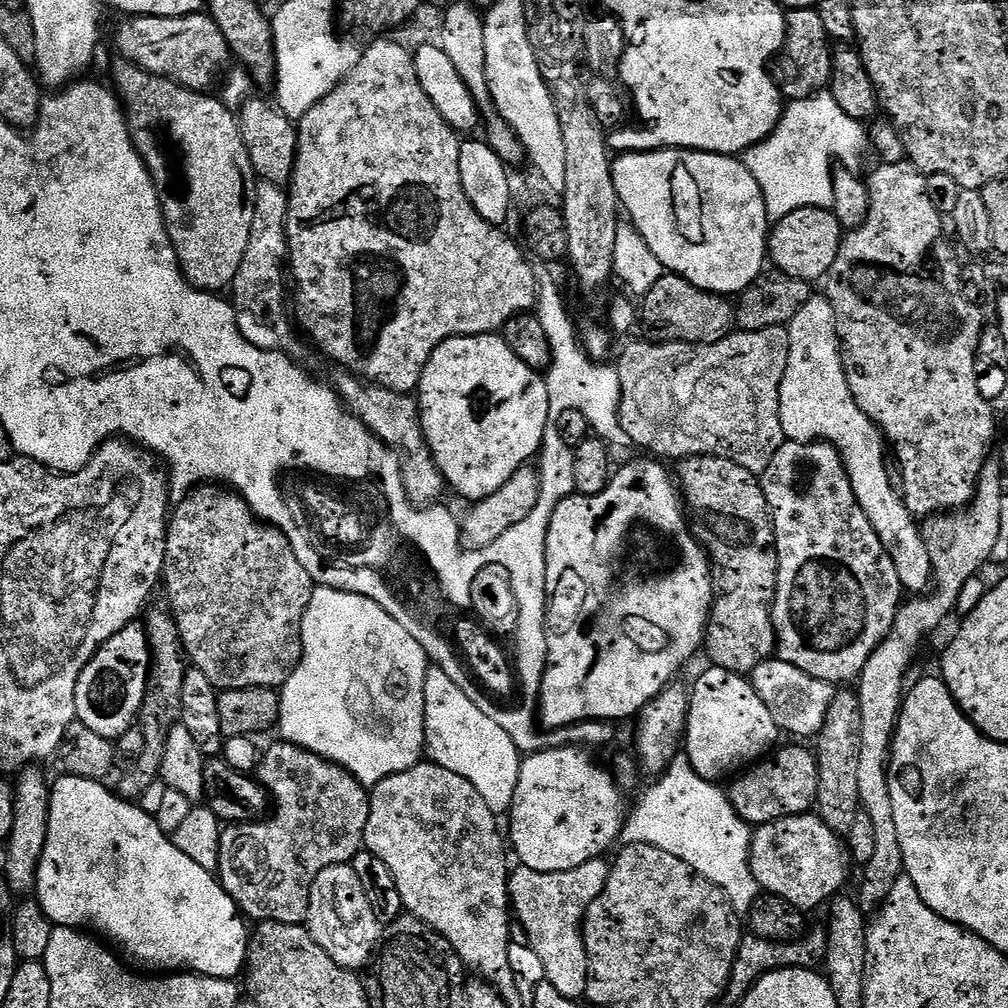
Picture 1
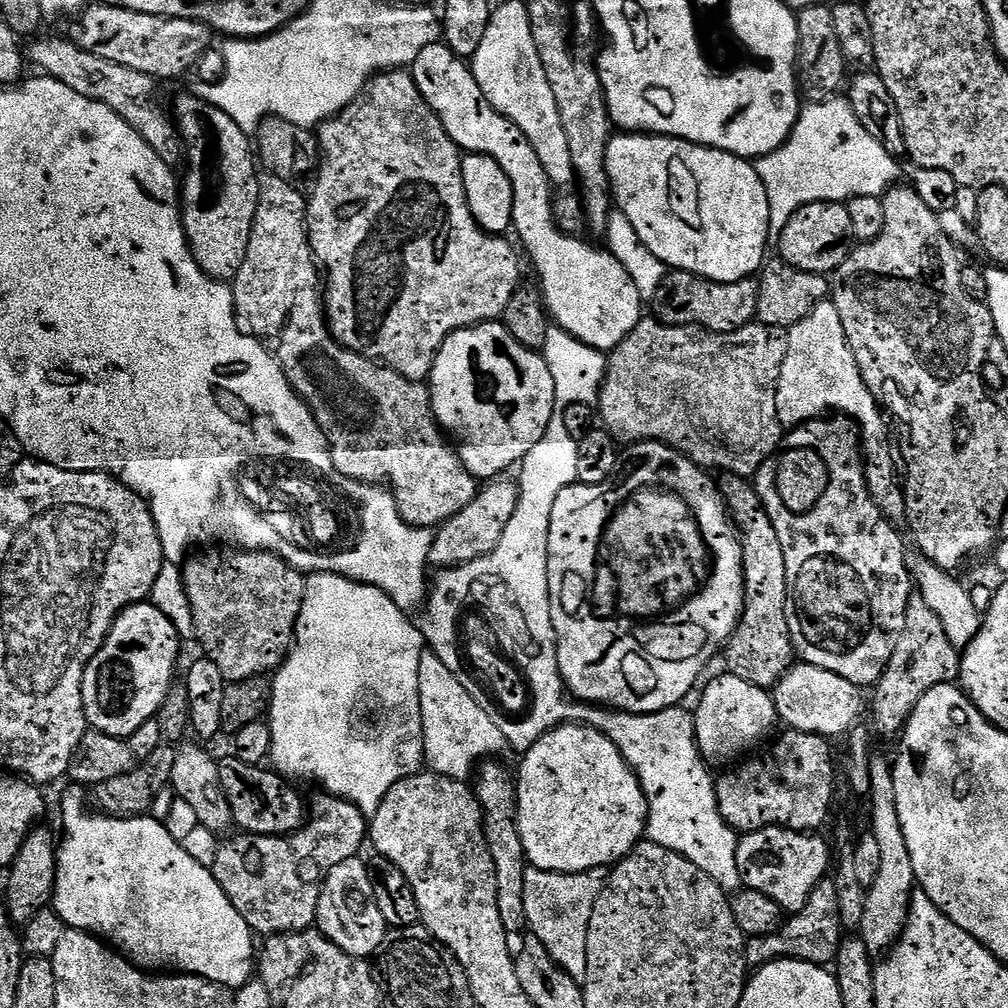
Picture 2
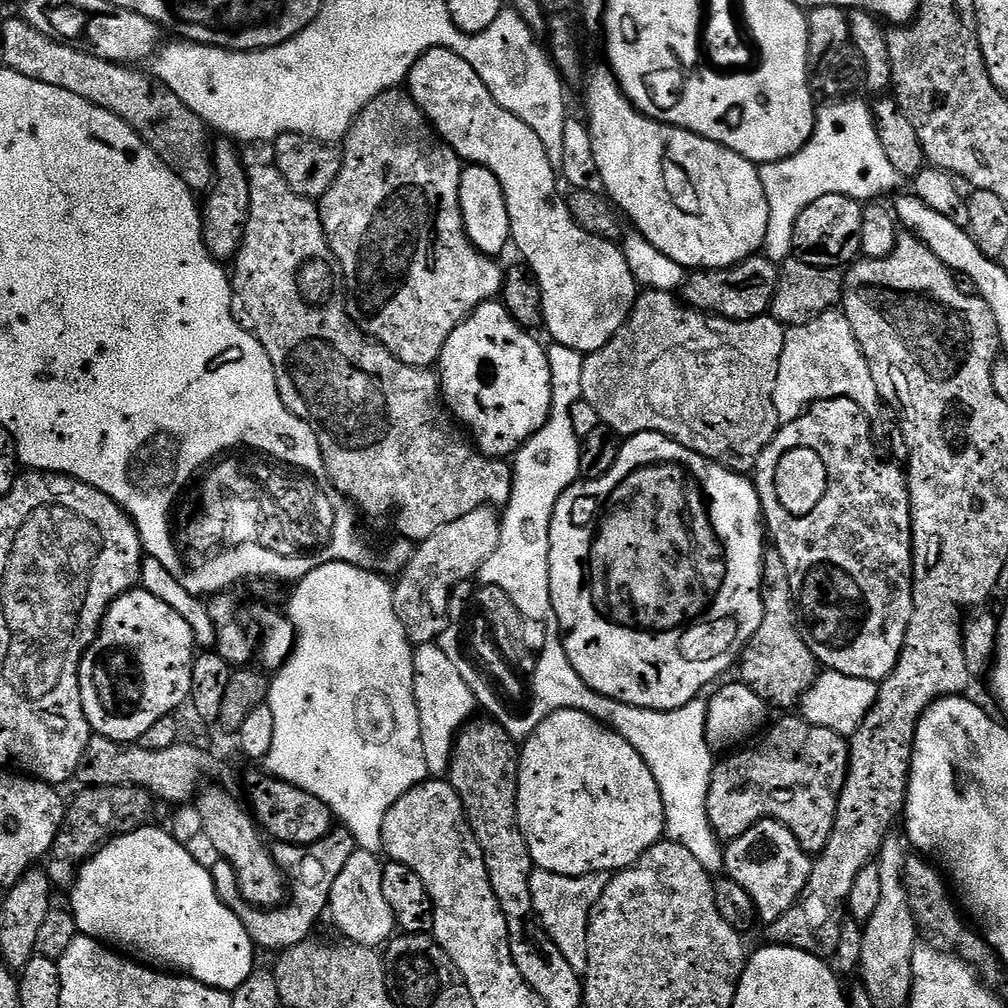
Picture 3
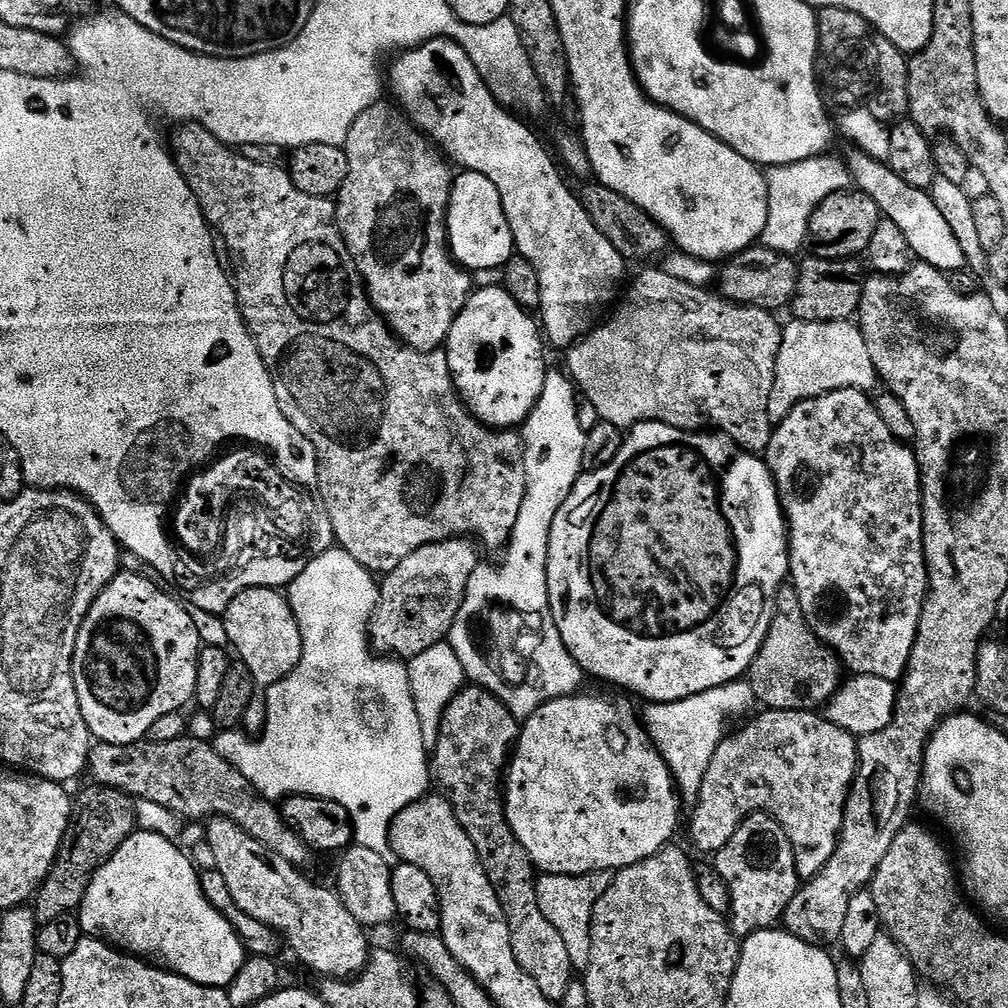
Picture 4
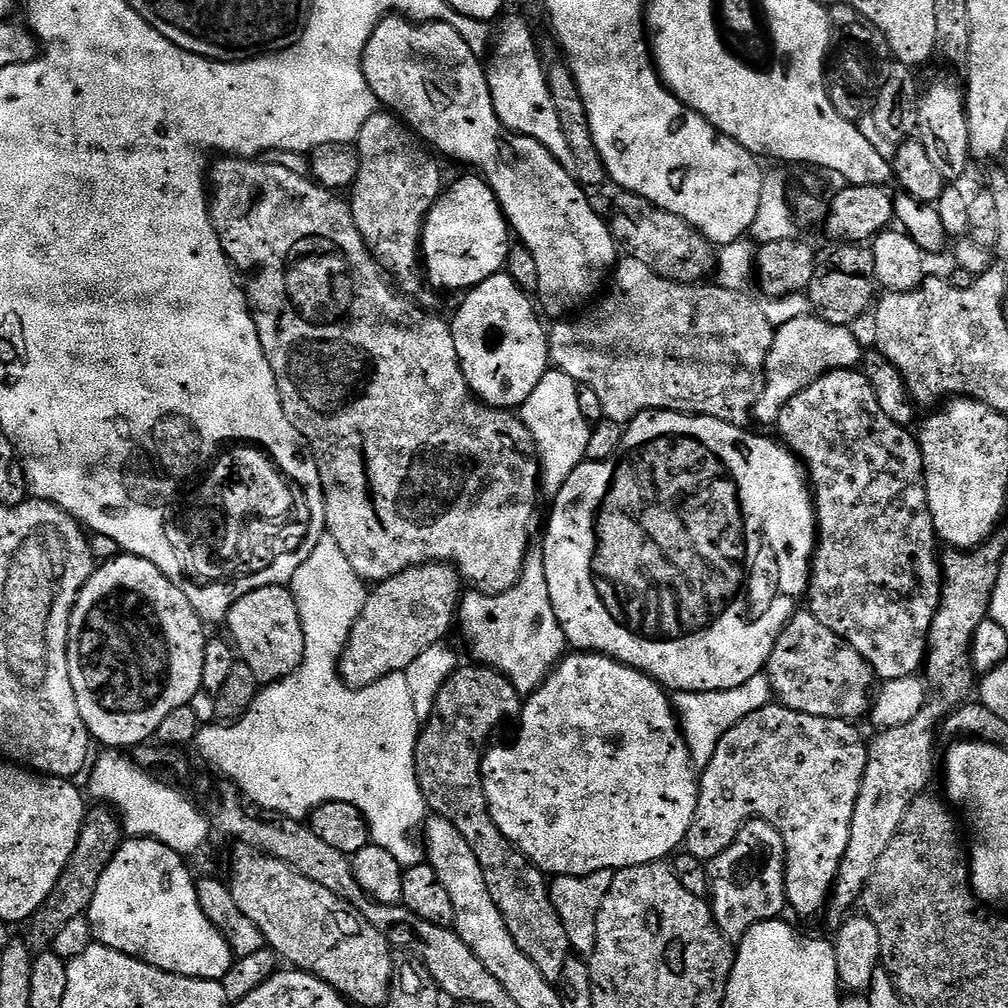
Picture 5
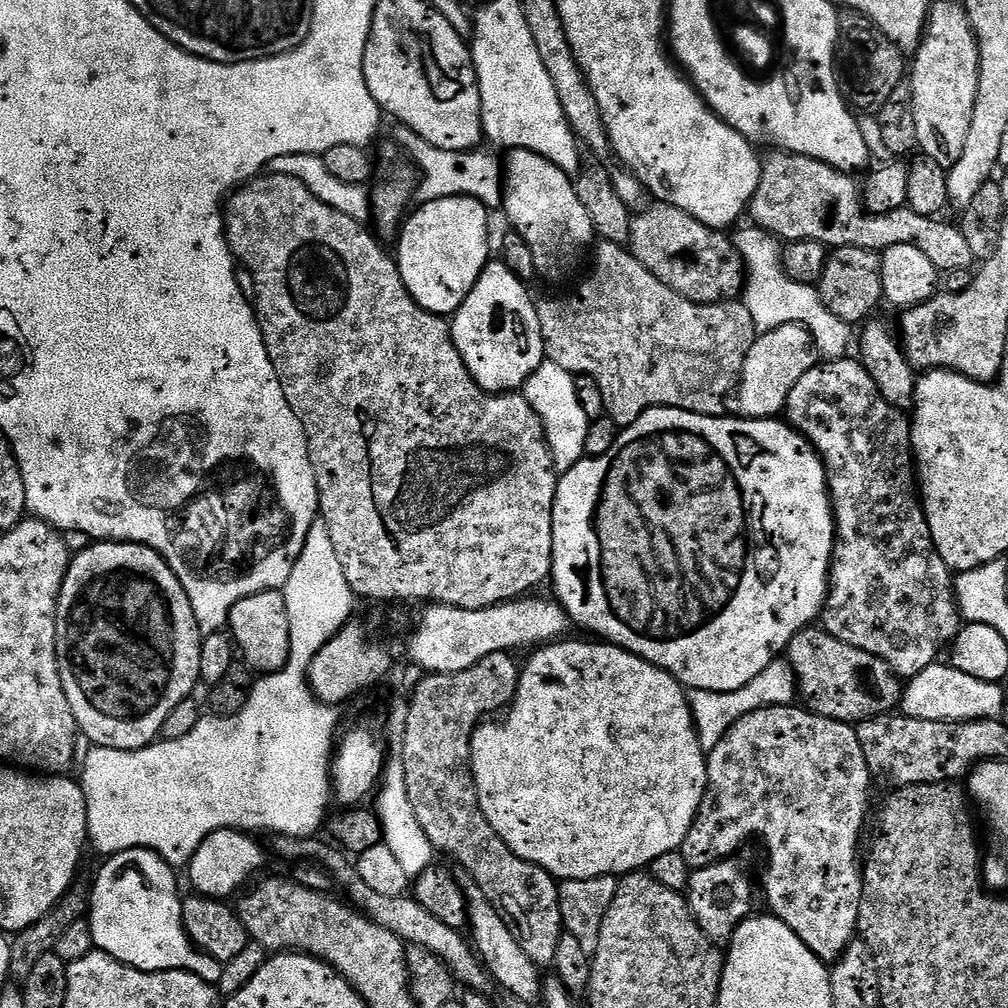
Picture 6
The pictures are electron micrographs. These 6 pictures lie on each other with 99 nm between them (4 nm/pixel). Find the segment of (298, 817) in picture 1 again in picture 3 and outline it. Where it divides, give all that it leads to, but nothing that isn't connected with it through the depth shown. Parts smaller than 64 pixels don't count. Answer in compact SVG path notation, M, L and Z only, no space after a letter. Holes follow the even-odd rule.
M343 826L333 827L328 836L308 847L277 843L272 848L272 856L286 877L290 899L274 908L255 908L250 902L243 900L236 881L236 872L230 866L230 862L222 859L217 862L211 870L212 881L217 894L220 895L220 901L227 904L230 910L234 910L242 926L246 926L246 934L250 934L253 945L260 950L265 948L266 951L272 952L271 954L279 954L290 950L290 946L306 942L315 933L312 931L315 930L320 915L328 912L332 887L338 874L342 874L342 866L350 862L357 850L356 839Z

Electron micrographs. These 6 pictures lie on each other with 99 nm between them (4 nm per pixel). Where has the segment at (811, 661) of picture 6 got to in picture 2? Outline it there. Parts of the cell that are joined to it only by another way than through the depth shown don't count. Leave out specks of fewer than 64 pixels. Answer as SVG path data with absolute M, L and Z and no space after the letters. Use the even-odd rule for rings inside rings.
M728 474L723 479L718 484L720 494L744 545L744 613L722 649L722 657L728 667L725 668L727 675L742 678L742 682L750 682L750 686L771 690L794 663L784 609L788 597L786 558L782 554L782 542L778 542L778 534L755 487L743 476Z

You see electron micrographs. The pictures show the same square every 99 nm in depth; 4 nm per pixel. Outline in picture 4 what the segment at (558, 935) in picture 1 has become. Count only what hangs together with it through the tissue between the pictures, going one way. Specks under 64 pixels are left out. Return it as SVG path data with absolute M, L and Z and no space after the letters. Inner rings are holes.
M598 870L581 876L549 876L541 875L536 881L538 906L542 906L542 914L554 925L562 937L570 953L570 962L577 973L583 974L590 966L590 930L594 906L606 890L612 885L613 870Z

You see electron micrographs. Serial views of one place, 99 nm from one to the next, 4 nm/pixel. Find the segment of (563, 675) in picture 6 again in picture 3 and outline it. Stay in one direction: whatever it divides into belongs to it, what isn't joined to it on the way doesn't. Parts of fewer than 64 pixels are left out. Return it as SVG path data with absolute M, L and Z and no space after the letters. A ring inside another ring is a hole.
M558 710L554 714L550 714L550 718L543 720L523 741L520 748L520 773L518 774L516 809L518 810L520 829L526 838L526 846L532 855L533 865L536 868L554 874L562 874L563 876L585 876L591 872L606 872L609 874L622 872L625 868L639 864L642 854L646 854L646 850L650 850L650 846L659 844L666 832L664 803L662 802L660 787L650 770L650 766L646 766L642 754L638 754L638 750L634 750L634 746L630 746L630 742L626 742L626 738L619 736L614 729L608 728L605 724L600 724L590 714L582 714L582 710Z

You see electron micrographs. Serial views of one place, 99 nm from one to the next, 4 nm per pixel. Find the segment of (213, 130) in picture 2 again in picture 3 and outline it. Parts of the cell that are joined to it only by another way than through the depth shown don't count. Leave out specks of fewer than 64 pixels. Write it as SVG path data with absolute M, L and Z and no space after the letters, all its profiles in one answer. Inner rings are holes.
M220 138L211 149L212 172L216 181L212 184L212 193L208 201L202 204L202 219L204 221L204 241L210 254L216 260L228 262L235 257L236 251L242 246L242 238L246 234L246 222L250 218L250 182L246 164L240 161L240 152L231 139Z

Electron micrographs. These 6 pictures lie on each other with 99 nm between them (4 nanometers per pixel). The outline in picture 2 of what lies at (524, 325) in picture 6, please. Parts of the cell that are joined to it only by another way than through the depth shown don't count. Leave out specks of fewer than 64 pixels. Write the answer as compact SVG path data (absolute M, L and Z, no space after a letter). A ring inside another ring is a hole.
M503 322L475 324L473 328L459 328L452 332L432 362L430 391L432 413L436 423L455 441L460 467L465 468L480 482L487 482L507 473L504 472L507 468L515 469L530 454L530 450L534 450L534 446L542 442L550 426L550 418L557 415L556 380L557 377L544 361L543 355L522 346L522 342L518 342L514 334L506 330Z

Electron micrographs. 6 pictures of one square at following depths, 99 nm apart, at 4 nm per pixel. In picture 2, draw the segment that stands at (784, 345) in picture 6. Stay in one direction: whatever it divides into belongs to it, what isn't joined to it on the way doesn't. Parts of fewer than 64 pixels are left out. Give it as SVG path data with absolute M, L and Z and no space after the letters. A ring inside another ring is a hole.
M831 299L814 306L814 310L810 310L802 322L787 329L787 334L786 362L782 362L776 383L776 405L781 425L791 430L807 420L821 419L825 414L848 417L860 434L862 456L866 461L864 477L874 502L887 520L903 521L906 517L904 489L902 477L894 470L891 453L894 448L891 443L888 444L885 413L858 370L858 362L846 342L846 330L842 330L842 318L838 318L838 310Z

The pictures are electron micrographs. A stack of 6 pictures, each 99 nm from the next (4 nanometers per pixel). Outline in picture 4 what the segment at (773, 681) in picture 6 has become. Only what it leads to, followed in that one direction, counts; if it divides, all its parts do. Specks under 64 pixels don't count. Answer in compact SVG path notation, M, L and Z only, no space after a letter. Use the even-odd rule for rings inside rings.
M741 678L725 684L723 688L711 688L702 694L694 694L690 698L682 698L678 702L665 704L649 703L642 712L642 723L648 730L656 749L667 762L676 782L679 795L685 801L695 801L702 790L702 778L706 778L706 766L710 766L710 758L714 758L714 750L718 750L721 740L726 735L724 727L728 724L728 716L740 716L754 704L752 685Z

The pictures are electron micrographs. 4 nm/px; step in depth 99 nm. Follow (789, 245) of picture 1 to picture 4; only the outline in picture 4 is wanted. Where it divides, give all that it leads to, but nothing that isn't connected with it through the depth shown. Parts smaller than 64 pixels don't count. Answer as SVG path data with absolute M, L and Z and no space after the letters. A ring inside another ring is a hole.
M845 190L830 194L830 198L823 200L818 206L818 210L814 210L814 214L810 218L806 241L807 251L823 260L851 260L863 257L868 251L870 240L874 238L874 230L878 230L878 222L881 218L874 198L870 198L862 191Z

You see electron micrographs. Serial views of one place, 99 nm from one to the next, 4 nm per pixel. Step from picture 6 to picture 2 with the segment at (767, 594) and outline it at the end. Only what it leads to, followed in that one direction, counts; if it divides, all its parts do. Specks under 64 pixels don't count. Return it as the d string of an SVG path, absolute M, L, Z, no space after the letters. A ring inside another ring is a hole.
M641 442L628 447L619 453L616 469L606 482L601 484L581 484L579 482L571 484L569 488L564 488L554 498L554 510L550 510L550 534L548 535L548 589L550 590L550 618L554 626L556 635L556 653L558 654L558 670L564 679L564 687L575 699L589 706L603 706L605 708L615 708L621 712L661 712L667 708L675 708L685 703L684 699L692 692L692 687L696 684L696 679L700 676L700 671L704 668L704 652L712 656L721 651L728 639L732 637L732 631L736 629L736 624L744 613L744 545L737 529L734 527L725 505L724 498L720 494L717 481L711 480L709 473L695 464L689 456L683 456L666 444L655 442Z

